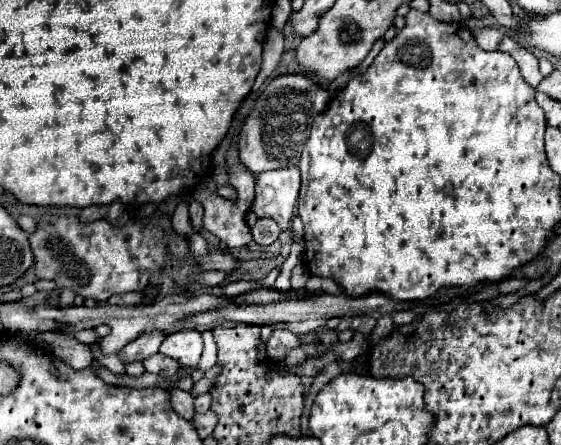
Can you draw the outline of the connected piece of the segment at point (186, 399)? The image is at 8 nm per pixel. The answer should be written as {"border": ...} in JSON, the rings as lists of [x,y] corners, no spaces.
{"border":[[[172,389],[170,397],[172,397],[172,407],[176,409],[176,413],[180,413],[188,421],[194,421],[194,415],[196,415],[194,397],[182,389]]]}

